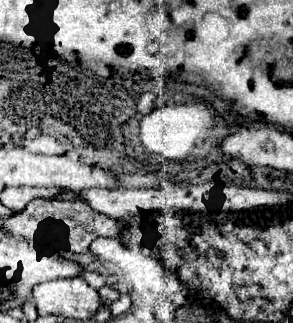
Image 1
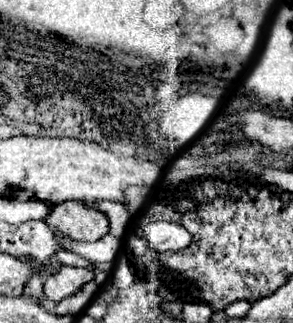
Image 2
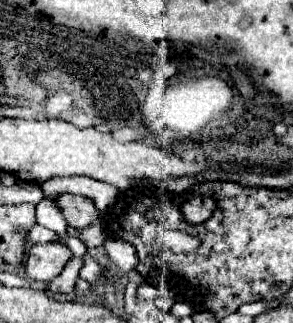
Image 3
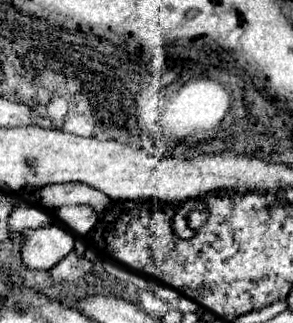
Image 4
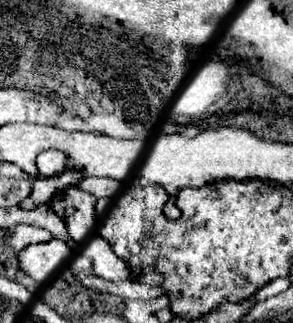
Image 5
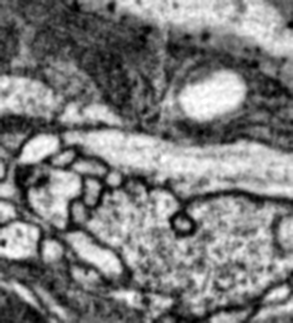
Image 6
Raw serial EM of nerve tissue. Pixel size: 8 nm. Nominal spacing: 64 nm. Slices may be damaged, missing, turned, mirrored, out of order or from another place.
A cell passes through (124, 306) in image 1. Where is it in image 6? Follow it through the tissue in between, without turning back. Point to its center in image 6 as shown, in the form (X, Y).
(48, 190)

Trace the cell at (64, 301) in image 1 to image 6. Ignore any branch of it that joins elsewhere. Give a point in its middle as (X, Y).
(17, 242)

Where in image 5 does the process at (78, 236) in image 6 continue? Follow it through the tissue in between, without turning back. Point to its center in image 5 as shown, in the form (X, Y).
(107, 265)

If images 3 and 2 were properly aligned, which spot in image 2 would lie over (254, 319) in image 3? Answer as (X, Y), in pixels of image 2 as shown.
(249, 317)

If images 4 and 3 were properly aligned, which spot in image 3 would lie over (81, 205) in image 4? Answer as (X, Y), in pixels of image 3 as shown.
(88, 193)

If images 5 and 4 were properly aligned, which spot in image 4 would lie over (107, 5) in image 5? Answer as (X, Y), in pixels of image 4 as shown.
(97, 6)

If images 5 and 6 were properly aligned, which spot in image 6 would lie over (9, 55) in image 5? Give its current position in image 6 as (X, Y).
(3, 44)

